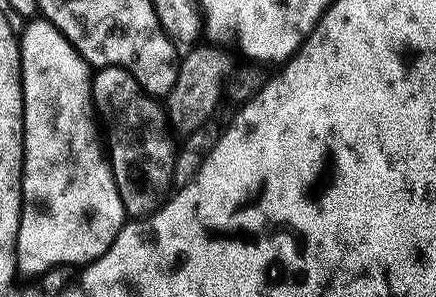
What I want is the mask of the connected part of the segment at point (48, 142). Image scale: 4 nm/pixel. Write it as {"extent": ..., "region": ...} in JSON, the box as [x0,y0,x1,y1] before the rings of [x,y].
{"extent":[16,19,126,279],"region":[[[43,19],[30,22],[24,30],[21,28],[18,40],[24,119],[20,174],[22,200],[16,240],[16,267],[23,276],[25,273],[36,279],[41,273],[59,265],[83,267],[90,261],[97,261],[112,246],[118,231],[126,224],[126,214],[118,195],[112,166],[102,144],[102,133],[92,103],[93,74],[88,62],[49,21]]]}

